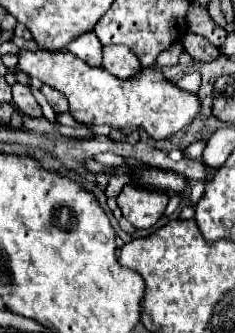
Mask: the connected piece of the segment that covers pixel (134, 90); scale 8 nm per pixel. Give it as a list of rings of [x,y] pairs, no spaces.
[[[21,50],[19,68],[31,78],[39,78],[43,84],[59,90],[69,100],[71,116],[85,126],[109,126],[115,130],[143,128],[153,140],[167,140],[185,126],[201,110],[201,100],[169,82],[157,68],[145,68],[137,78],[119,80],[107,74],[103,68],[93,68],[81,62],[71,52],[47,52],[47,50]]]

